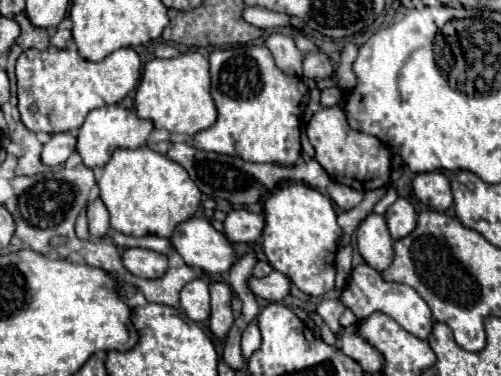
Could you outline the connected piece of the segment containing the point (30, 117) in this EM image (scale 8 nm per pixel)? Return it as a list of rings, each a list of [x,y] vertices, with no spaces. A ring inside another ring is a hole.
[[[120,48],[100,62],[84,60],[76,50],[24,52],[16,62],[18,110],[22,124],[32,132],[74,132],[94,108],[114,106],[140,82],[142,62],[134,48]]]

